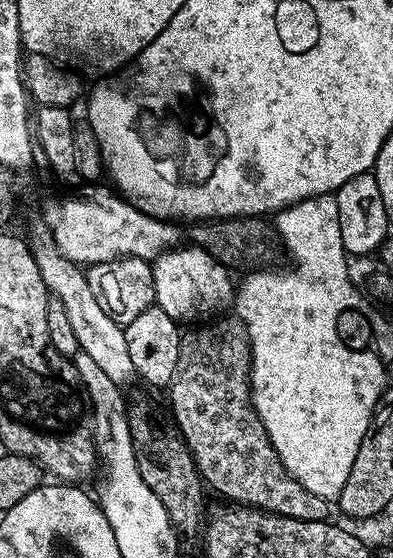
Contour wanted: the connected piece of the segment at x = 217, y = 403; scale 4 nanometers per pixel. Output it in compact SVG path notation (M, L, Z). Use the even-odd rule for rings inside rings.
M220 317L215 321L193 326L181 334L176 375L170 384L172 415L176 418L175 430L188 446L188 452L192 454L192 460L200 470L201 480L211 490L213 487L218 494L228 498L225 500L236 505L259 507L261 511L272 511L276 515L294 517L298 521L327 520L329 500L310 493L280 464L268 430L252 407L251 378L252 347L239 319Z

